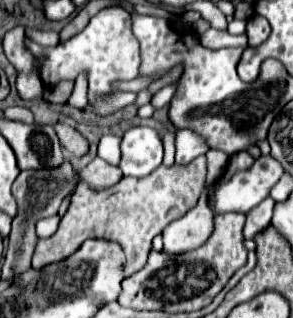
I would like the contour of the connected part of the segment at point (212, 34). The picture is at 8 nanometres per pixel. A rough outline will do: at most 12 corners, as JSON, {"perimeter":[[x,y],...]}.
{"perimeter":[[209,28],[201,36],[207,48],[243,46],[247,36],[231,36],[227,30]]}

